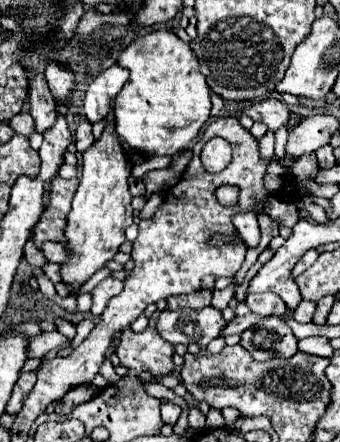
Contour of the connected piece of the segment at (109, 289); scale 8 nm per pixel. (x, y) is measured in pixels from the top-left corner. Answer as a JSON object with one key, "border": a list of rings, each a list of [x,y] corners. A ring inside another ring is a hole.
{"border":[[[106,278],[102,280],[94,290],[92,290],[92,308],[90,312],[94,316],[100,316],[100,312],[104,310],[104,306],[108,304],[108,300],[116,294],[122,292],[122,282],[114,280],[114,278]]]}

